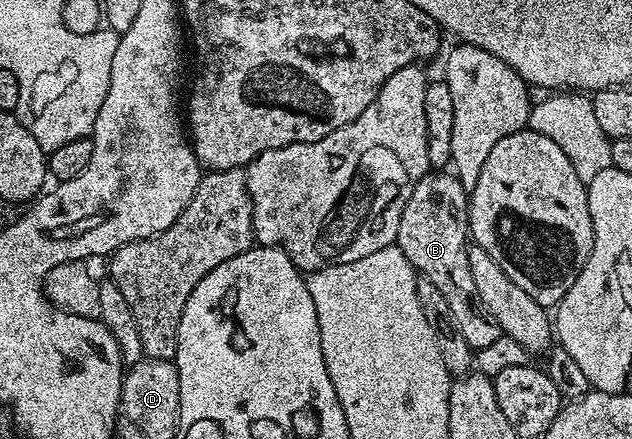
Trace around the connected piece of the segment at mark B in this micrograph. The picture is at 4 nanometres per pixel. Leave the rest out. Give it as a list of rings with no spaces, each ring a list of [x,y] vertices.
[[[449,172],[424,174],[411,192],[407,200],[407,208],[403,208],[403,220],[399,220],[399,232],[395,244],[403,252],[403,256],[407,256],[407,260],[418,275],[431,280],[431,284],[435,284],[435,288],[443,292],[443,300],[447,300],[451,308],[455,328],[462,334],[463,340],[467,340],[469,347],[476,352],[487,348],[487,344],[491,344],[494,340],[499,340],[501,329],[491,316],[491,312],[483,309],[479,300],[475,280],[471,277],[468,256],[470,243],[467,241],[469,237],[469,194],[462,188],[459,179]]]

